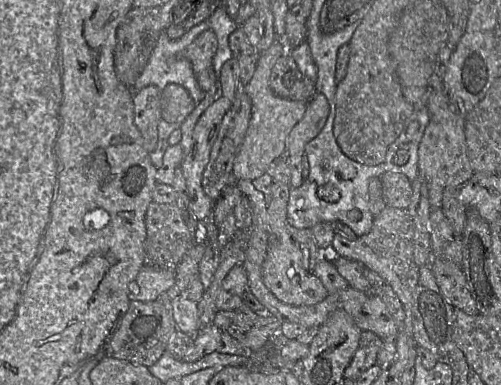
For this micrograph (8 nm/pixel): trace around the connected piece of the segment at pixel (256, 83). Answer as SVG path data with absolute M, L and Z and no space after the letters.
M276 37L271 46L258 56L254 75L247 86L251 100L251 117L244 141L233 163L234 183L239 180L253 181L267 173L271 163L285 154L286 139L293 127L303 118L307 103L277 97L269 87L271 70L276 61L287 51L283 38Z

